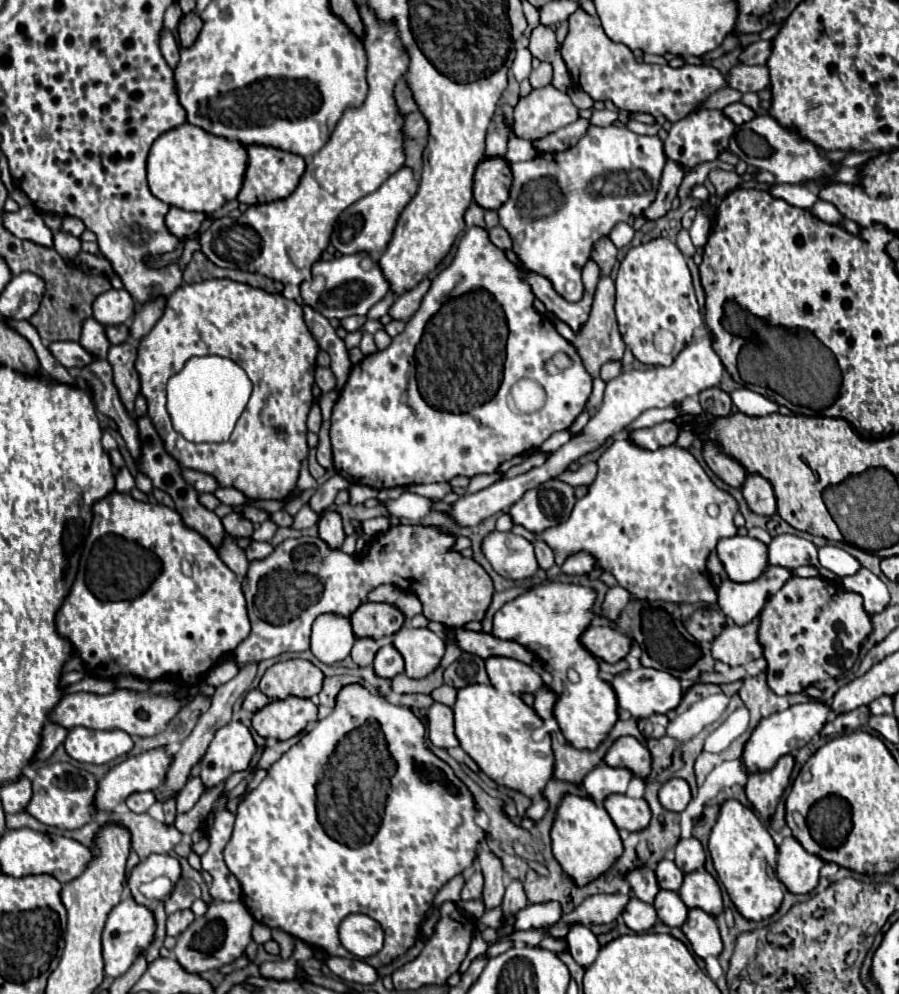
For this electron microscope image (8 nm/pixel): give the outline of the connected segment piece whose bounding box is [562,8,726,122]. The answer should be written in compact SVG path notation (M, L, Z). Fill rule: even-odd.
M578 8L570 18L570 30L568 36L562 44L562 58L570 70L570 76L576 84L580 84L580 88L584 92L588 92L592 96L592 100L612 100L618 108L628 110L628 112L648 112L652 116L666 116L670 122L678 122L680 118L684 118L686 114L694 112L698 108L700 102L704 102L704 98L708 98L710 94L714 94L716 90L724 88L724 76L712 68L712 66L690 66L684 64L680 68L672 68L672 66L660 66L660 64L646 64L646 62L636 62L632 50L624 44L616 44L612 42L604 30L602 24L598 20L598 16L590 16L586 14L582 8Z

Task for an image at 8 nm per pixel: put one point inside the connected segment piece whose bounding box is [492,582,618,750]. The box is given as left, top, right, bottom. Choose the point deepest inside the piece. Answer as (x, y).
(548, 620)

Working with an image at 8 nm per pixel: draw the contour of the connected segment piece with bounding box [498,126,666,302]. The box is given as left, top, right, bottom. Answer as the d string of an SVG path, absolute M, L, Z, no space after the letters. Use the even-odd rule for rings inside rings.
M590 126L588 134L572 150L562 154L540 154L534 160L512 164L514 182L510 198L498 208L500 224L512 236L512 250L520 256L524 266L546 276L560 296L568 302L578 302L584 292L582 266L590 258L592 244L608 236L618 222L626 222L630 216L640 216L654 202L664 162L666 154L660 136L638 136L616 126Z

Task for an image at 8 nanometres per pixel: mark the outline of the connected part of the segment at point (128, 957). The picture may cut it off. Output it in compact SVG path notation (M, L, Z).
M132 896L120 900L120 904L114 906L112 912L108 914L108 920L106 920L106 926L102 932L104 972L112 978L122 976L134 964L134 960L148 950L148 946L154 940L154 932L156 932L156 920L154 920L154 912L150 908L140 906Z

